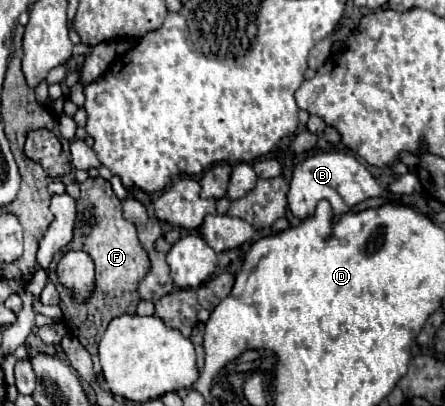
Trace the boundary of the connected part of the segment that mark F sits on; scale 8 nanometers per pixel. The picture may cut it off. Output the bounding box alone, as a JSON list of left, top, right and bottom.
[58,177,150,355]

